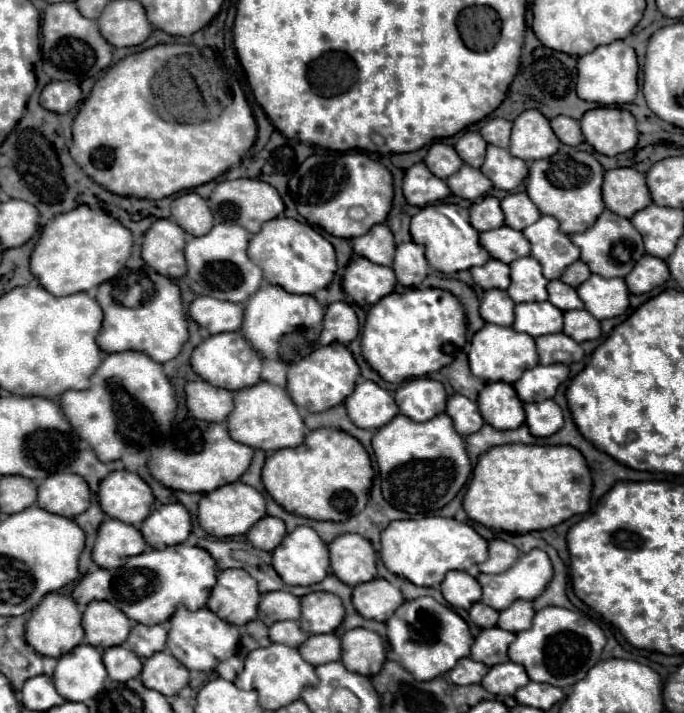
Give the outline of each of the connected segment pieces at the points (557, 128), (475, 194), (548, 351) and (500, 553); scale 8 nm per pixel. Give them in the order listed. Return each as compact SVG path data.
M556 116L550 120L552 124L552 130L554 134L558 136L558 140L562 144L568 144L568 146L578 146L584 136L582 136L582 130L580 130L580 122L574 120L574 118L568 118L568 116Z
M466 164L456 174L446 178L446 182L452 194L466 200L478 200L492 188L492 182L478 168L472 168Z
M546 334L536 338L540 364L572 364L584 358L584 350L566 334Z
M492 540L488 560L478 564L478 570L484 574L506 572L518 560L518 556L520 556L520 552L516 550L516 546L504 542L504 540Z

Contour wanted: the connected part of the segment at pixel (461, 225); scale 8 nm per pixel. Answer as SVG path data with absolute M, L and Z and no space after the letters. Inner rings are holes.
M438 202L422 208L410 224L412 240L426 248L426 260L430 266L444 274L470 270L482 266L490 260L490 254L480 244L480 232L474 230L469 222L468 209L455 204Z

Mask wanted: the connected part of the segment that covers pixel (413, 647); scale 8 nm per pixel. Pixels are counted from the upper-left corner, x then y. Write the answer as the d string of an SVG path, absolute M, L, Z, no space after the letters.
M430 596L404 602L386 622L386 626L390 646L400 656L400 664L420 682L434 680L450 672L460 658L470 656L470 648L474 644L468 624L452 608L436 602Z

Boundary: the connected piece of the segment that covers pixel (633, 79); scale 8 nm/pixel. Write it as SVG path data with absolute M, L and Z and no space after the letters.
M616 40L606 46L598 46L594 52L578 58L578 82L576 92L582 100L598 104L628 104L636 98L638 92L638 60L634 48L622 40Z

